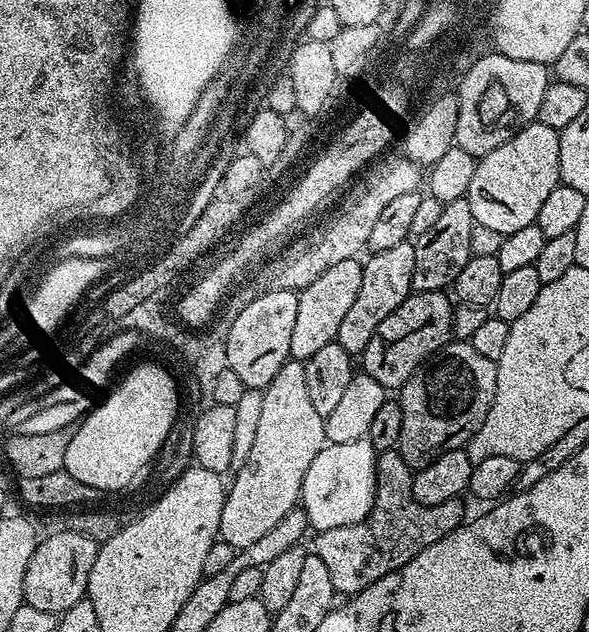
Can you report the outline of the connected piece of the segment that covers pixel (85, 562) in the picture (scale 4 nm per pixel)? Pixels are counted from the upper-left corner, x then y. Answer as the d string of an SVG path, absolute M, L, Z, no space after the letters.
M66 528L46 538L44 535L31 556L31 564L27 564L27 576L23 576L24 605L60 616L71 604L79 604L89 589L98 549L98 542L80 530Z

